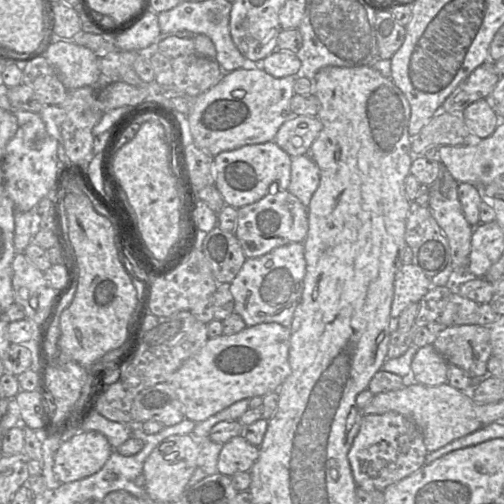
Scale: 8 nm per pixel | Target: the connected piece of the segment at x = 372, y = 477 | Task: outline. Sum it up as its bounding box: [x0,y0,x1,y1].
[348,412,426,490]

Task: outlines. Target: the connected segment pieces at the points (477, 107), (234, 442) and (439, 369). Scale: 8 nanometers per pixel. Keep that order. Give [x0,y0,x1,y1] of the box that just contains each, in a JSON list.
[[462,99,501,139],[217,435,259,477],[407,344,449,386]]

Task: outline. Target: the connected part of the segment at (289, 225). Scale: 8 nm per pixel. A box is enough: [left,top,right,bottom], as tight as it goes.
[233,190,308,258]

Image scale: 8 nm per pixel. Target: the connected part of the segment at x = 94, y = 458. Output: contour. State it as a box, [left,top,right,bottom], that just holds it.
[54,432,112,483]

